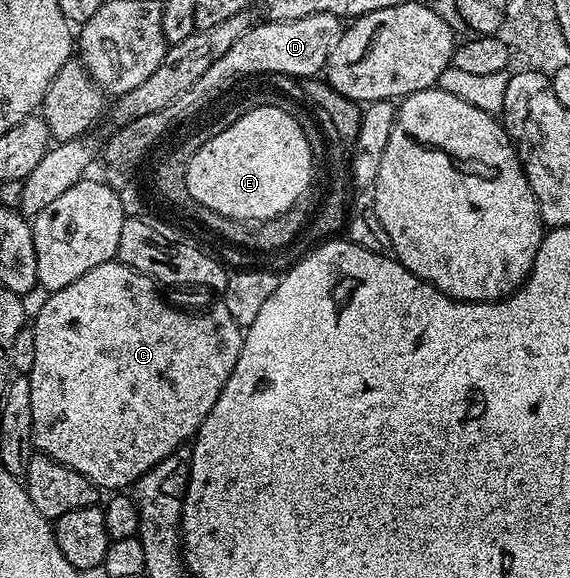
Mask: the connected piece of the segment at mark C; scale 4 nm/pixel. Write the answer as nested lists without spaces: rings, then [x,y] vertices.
[[[118,260],[98,264],[98,268],[90,268],[86,276],[78,276],[74,284],[66,284],[66,288],[51,291],[36,314],[36,323],[31,323],[30,326],[34,332],[34,364],[31,370],[27,371],[26,377],[30,384],[32,445],[39,453],[74,468],[74,472],[86,476],[101,491],[120,492],[131,487],[150,468],[154,468],[154,464],[170,456],[179,446],[195,439],[202,420],[206,420],[230,372],[234,372],[234,364],[244,343],[241,326],[236,323],[234,316],[230,316],[229,310],[223,304],[210,307],[205,314],[191,314],[188,310],[171,306],[156,289],[158,286],[153,279],[147,278],[142,272],[131,270]]]

